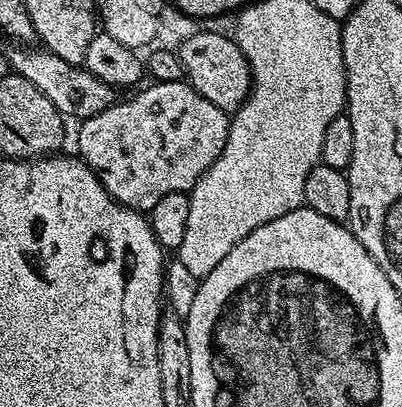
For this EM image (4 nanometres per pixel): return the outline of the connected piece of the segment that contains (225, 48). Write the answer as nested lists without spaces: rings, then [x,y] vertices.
[[[201,29],[178,47],[180,62],[184,66],[186,81],[193,86],[210,104],[225,112],[239,110],[251,93],[252,70],[235,37],[215,34],[212,30]]]

